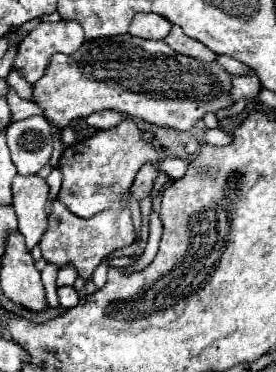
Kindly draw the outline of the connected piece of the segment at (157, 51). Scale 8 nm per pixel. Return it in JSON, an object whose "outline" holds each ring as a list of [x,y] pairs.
{"outline":[[[126,33],[126,35],[86,41],[72,55],[56,53],[50,59],[46,75],[32,89],[36,95],[36,103],[44,109],[44,115],[60,127],[66,127],[72,119],[88,117],[94,111],[112,109],[158,127],[188,131],[196,125],[196,121],[204,119],[206,113],[216,113],[220,109],[230,109],[234,105],[234,99],[230,97],[230,85],[232,85],[232,75],[216,61],[212,63],[198,61],[182,53],[176,53],[164,41],[146,41]]]}

